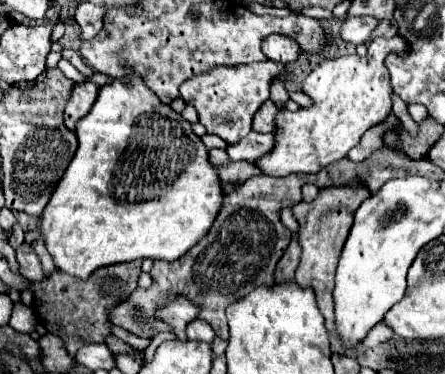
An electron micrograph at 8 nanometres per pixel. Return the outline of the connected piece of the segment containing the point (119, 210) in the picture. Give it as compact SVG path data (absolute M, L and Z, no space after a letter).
M134 70L126 82L114 78L112 84L100 86L92 110L76 124L78 150L56 186L50 206L40 216L40 232L56 268L84 280L98 266L136 258L176 262L208 234L220 214L224 190L218 168L208 158L208 148L190 126L182 114L158 100Z

